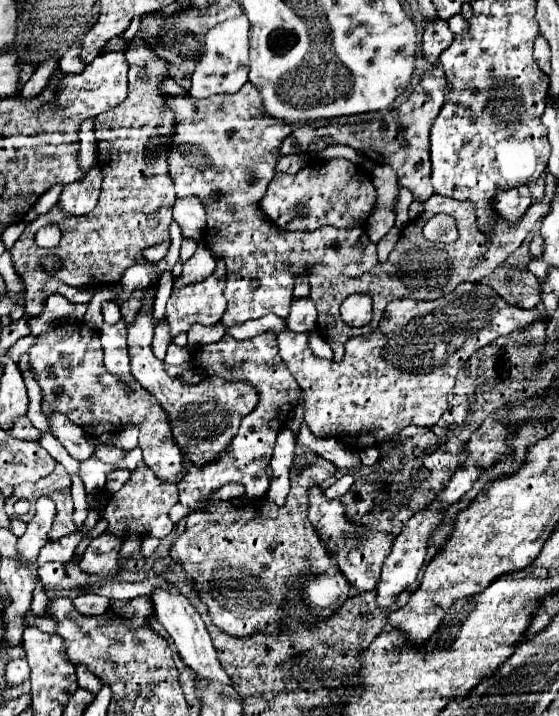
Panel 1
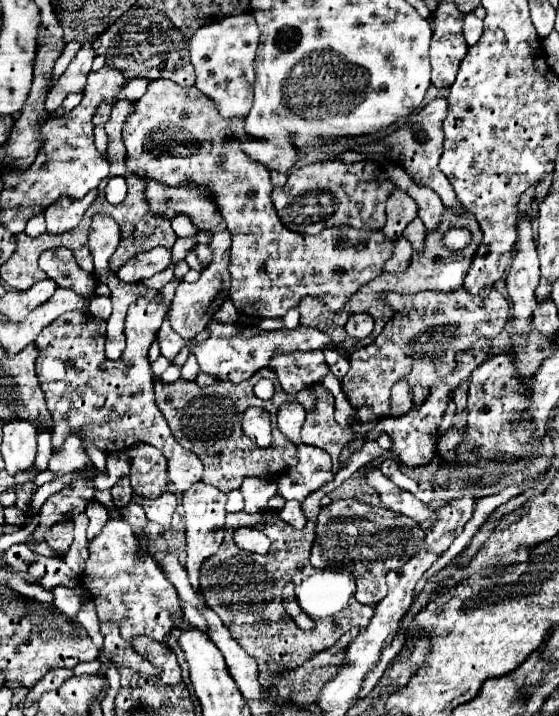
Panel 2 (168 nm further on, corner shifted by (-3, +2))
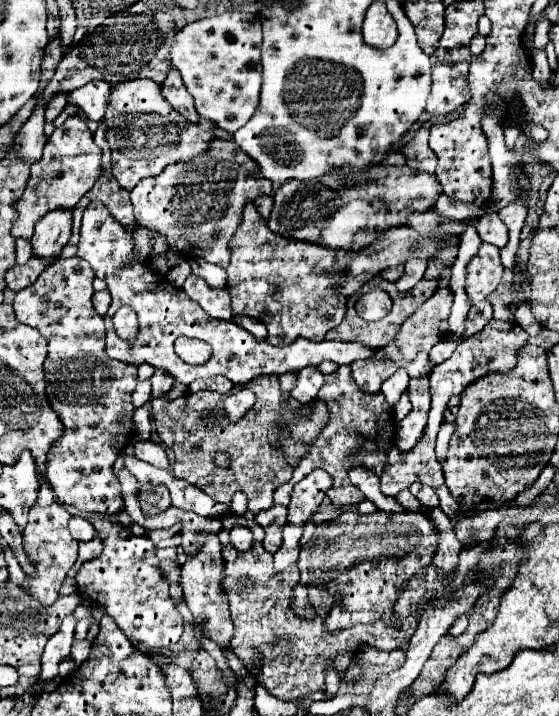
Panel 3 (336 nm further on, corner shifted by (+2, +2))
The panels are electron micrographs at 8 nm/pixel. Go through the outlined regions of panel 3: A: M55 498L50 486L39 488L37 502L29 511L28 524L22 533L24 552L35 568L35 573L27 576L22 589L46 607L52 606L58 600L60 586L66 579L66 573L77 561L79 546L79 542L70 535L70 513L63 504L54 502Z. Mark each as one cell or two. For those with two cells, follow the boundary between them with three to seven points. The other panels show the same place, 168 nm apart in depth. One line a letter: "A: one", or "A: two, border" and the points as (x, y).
A: one

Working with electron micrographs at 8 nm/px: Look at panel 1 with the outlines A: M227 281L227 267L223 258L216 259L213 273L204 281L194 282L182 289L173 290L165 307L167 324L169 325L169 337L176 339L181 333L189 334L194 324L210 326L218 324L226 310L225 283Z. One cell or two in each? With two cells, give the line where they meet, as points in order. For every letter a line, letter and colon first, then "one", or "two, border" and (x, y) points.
A: one

